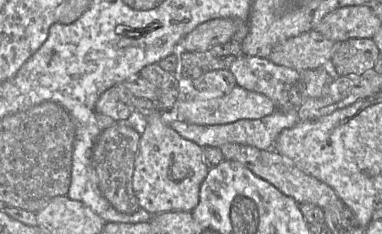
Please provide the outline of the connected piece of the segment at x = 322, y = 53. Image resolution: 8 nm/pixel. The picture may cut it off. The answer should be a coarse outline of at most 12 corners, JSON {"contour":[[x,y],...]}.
{"contour":[[312,29],[267,58],[296,70],[331,63],[335,45]]}

